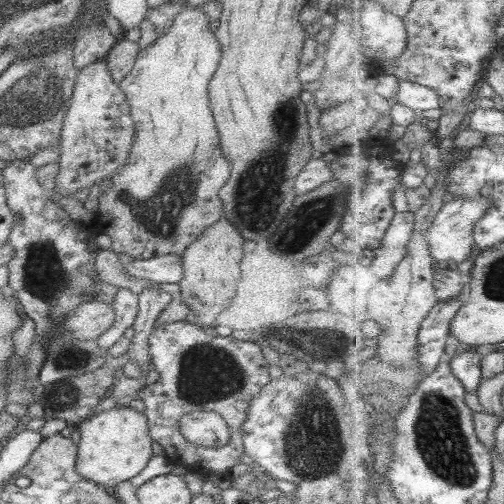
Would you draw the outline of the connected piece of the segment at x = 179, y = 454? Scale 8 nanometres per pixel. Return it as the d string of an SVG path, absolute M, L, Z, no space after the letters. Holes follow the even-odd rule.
M185 320L172 324L154 326L148 338L148 353L150 364L158 372L158 379L141 388L137 393L138 399L143 402L149 436L163 448L163 454L174 466L184 468L184 471L206 476L212 472L220 477L229 476L233 465L238 464L239 456L244 453L240 428L247 418L247 407L250 400L259 394L261 387L269 382L267 375L268 363L265 361L261 349L254 341L241 340L237 335L217 336L213 328L199 328L195 323L189 324ZM188 412L216 412L224 418L230 430L230 437L221 448L205 448L190 443L179 430L179 419Z

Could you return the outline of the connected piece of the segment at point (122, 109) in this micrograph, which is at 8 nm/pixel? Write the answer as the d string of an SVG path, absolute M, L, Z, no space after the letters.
M104 59L87 63L86 67L77 70L58 143L60 157L55 164L58 168L55 192L59 196L75 198L77 190L89 190L93 184L97 184L94 182L110 178L121 168L134 141L129 109L118 83L113 82Z

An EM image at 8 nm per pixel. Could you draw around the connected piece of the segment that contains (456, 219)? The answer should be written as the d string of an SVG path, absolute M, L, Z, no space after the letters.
M454 198L442 207L429 235L427 235L427 242L431 246L431 254L436 267L454 267L456 264L467 261L467 256L471 255L471 250L473 250L473 244L476 244L474 241L475 226L491 207L493 207L491 198L480 198L479 200L469 200L468 198L457 200Z

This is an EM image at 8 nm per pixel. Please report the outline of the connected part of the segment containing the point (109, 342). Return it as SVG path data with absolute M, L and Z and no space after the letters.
M119 288L113 296L112 307L114 308L115 319L113 324L105 333L96 339L98 347L105 352L113 346L119 338L122 338L124 331L130 328L135 321L138 312L138 294L126 288Z

